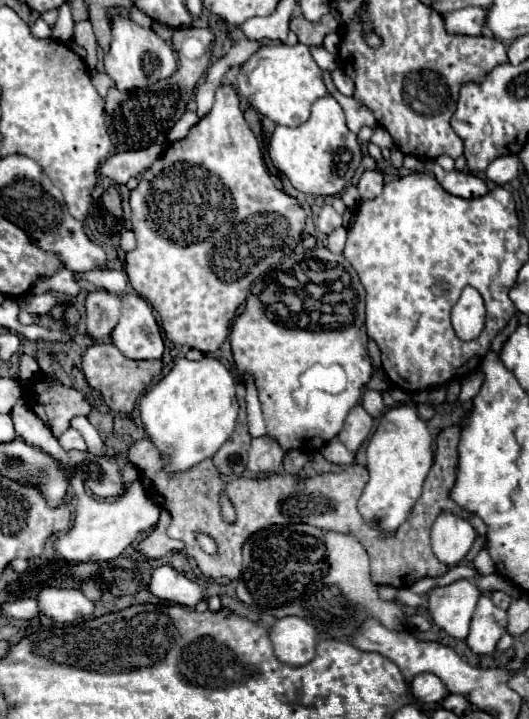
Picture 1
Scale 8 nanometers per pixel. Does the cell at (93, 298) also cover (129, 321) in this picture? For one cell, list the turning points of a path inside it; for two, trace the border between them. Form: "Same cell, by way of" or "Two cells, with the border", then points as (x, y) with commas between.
Two cells, with the border (108, 340), (109, 335), (112, 333), (112, 330), (116, 327), (116, 324), (118, 324), (118, 320), (121, 316), (121, 295)

